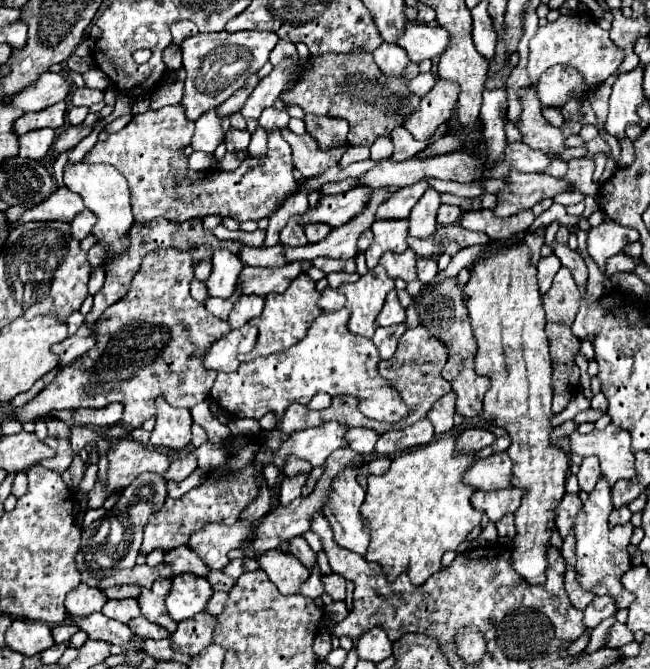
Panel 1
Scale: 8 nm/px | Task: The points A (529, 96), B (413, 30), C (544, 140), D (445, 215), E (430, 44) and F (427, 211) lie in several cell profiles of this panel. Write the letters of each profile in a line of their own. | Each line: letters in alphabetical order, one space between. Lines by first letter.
A C
B E
D
F

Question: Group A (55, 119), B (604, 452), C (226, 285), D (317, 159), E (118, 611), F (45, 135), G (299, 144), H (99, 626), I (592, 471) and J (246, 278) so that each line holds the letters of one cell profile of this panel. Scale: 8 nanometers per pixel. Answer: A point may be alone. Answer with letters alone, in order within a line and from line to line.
A
B
C
D G
E
F
H
I
J

